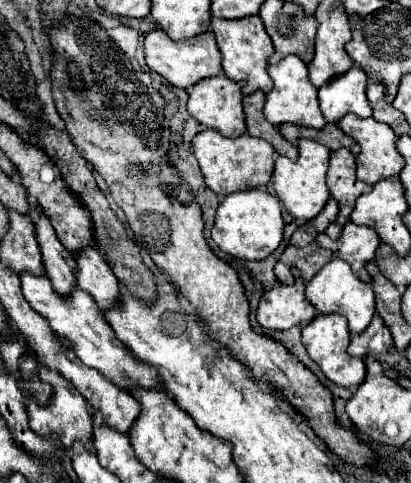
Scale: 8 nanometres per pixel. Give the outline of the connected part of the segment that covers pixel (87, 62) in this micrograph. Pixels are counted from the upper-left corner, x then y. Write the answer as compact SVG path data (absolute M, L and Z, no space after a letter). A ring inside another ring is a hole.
M72 17L62 29L50 29L50 37L56 51L56 61L50 71L56 109L64 119L72 141L78 143L84 157L106 181L110 197L124 211L136 241L198 309L212 339L218 339L230 349L232 357L248 365L254 379L282 391L290 403L306 415L314 433L336 455L354 465L372 463L374 453L360 443L352 431L338 425L332 393L314 377L314 373L302 367L298 359L294 361L282 343L250 329L248 301L236 271L218 259L208 247L204 239L202 211L186 185L180 183L174 167L166 163L168 125L164 119L164 99L152 87L150 75L134 59L128 59L96 23ZM70 61L74 61L82 71L86 93L72 91L68 77Z

